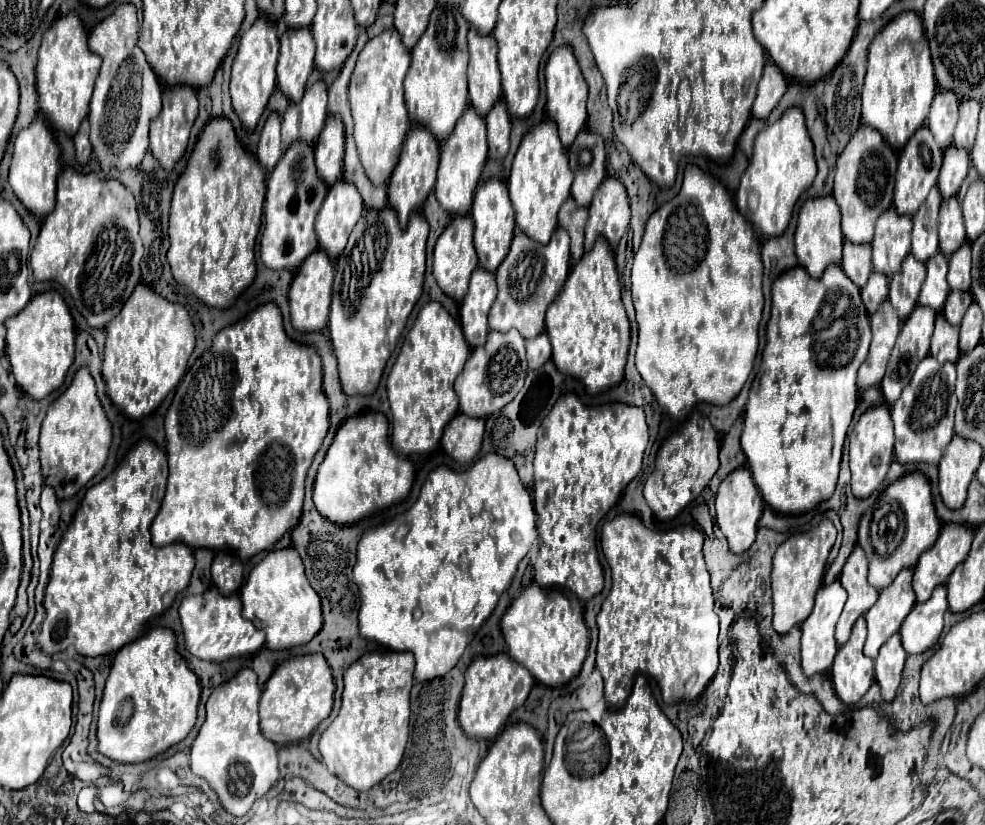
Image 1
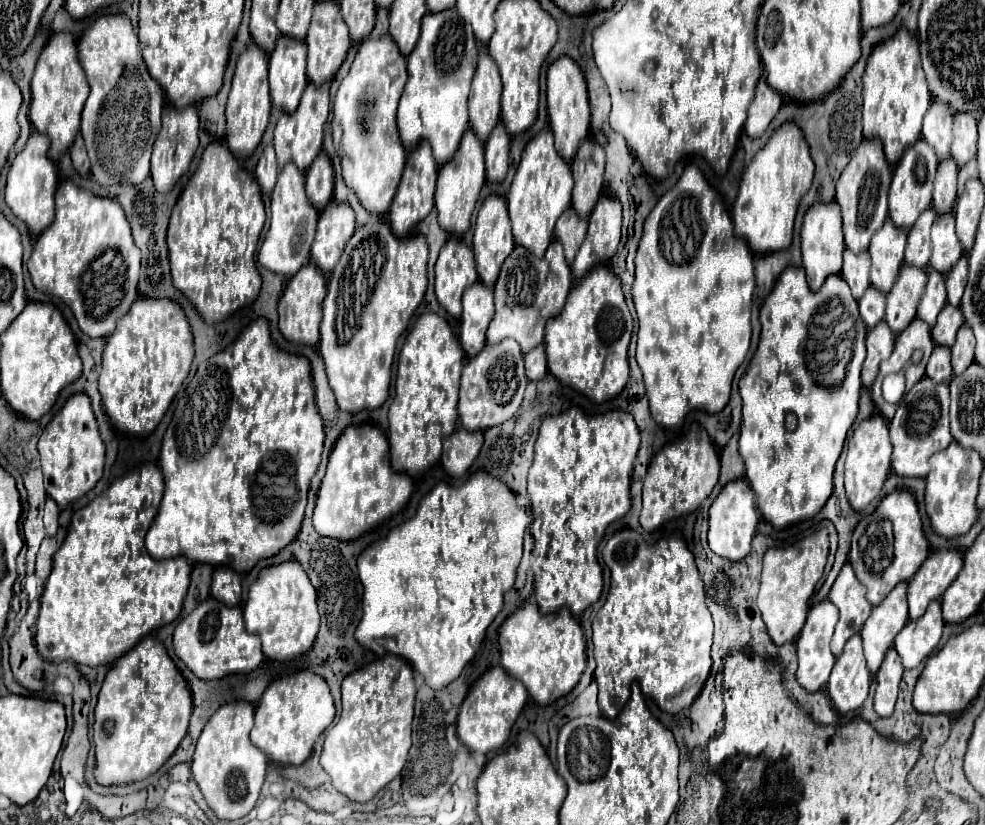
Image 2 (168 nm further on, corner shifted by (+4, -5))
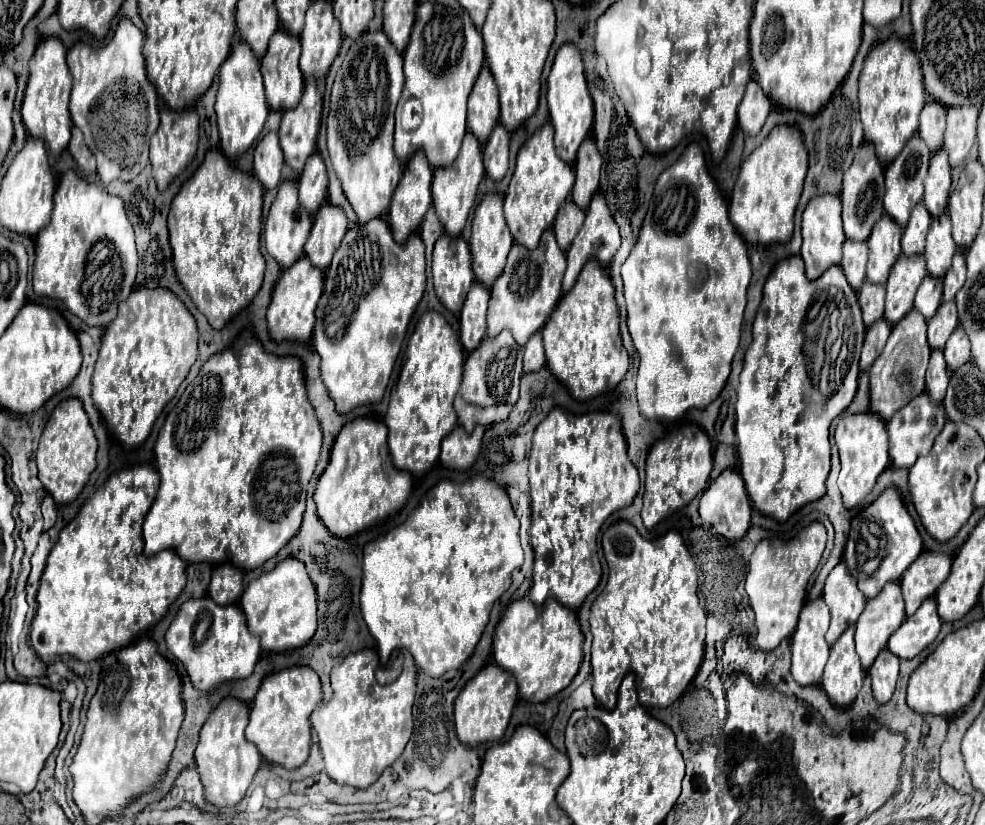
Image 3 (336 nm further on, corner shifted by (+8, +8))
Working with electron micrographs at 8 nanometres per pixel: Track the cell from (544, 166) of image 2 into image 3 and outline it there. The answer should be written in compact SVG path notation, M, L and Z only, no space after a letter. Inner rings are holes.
M544 123L536 133L520 147L516 157L514 175L504 197L504 217L510 225L512 237L516 243L534 249L540 241L540 235L552 227L558 207L568 197L574 185L574 167L562 161L554 149L554 127Z

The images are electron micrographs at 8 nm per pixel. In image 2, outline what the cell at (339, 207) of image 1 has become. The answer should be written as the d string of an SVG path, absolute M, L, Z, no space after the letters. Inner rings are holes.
M330 202L318 218L316 238L312 244L312 262L330 274L338 264L346 242L354 234L354 210L346 204Z

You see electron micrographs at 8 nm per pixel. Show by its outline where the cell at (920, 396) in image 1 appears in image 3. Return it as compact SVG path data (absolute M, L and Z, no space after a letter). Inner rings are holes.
M926 391L916 395L908 405L904 405L898 413L894 413L894 417L886 425L888 435L890 435L890 459L892 459L892 465L910 469L916 463L918 457L930 453L930 449L934 445L934 439L942 431L944 423L946 423L944 407L936 405L930 399L930 393L926 393Z

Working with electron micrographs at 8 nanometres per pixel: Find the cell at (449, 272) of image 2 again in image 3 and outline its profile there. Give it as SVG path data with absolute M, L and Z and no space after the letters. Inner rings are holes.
M442 235L434 245L432 277L438 299L452 313L460 313L462 301L474 283L470 247L462 237Z

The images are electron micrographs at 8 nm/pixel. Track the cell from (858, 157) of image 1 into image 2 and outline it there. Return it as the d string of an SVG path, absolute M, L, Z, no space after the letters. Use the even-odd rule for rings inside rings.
M864 140L856 150L850 164L842 170L836 184L836 202L842 208L844 220L844 240L850 250L868 250L870 238L876 230L882 228L886 214L886 198L890 188L890 166L882 154L882 144L878 140Z

